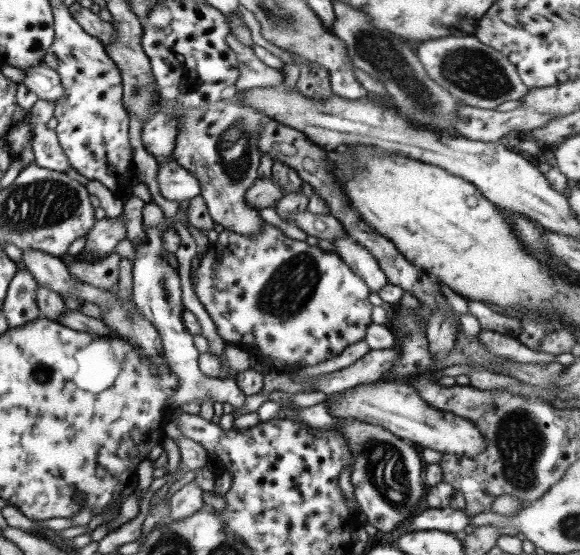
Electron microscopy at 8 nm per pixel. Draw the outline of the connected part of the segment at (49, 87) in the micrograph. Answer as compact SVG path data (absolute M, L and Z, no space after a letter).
M44 64L32 66L23 70L26 77L20 83L26 85L39 99L55 102L64 96L64 87L61 85L59 74Z

